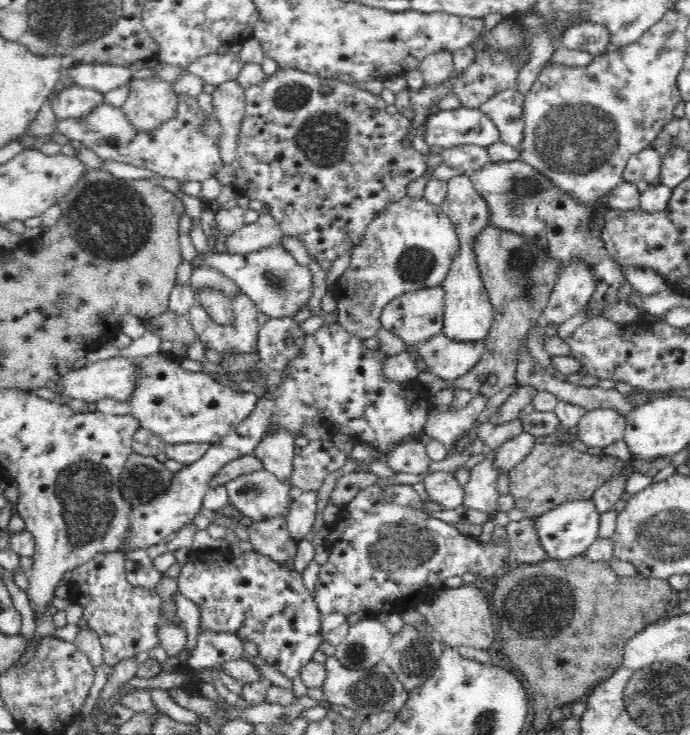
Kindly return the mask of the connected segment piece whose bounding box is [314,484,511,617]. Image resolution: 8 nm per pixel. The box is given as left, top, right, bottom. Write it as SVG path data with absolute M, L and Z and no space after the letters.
M377 484L360 490L338 514L333 527L339 527L342 534L338 542L328 544L330 557L324 566L320 566L318 589L314 593L321 614L336 612L348 617L360 611L401 613L411 605L416 607L432 591L442 590L448 578L462 577L470 572L478 575L480 583L489 583L507 566L505 559L511 556L507 542L494 544L490 541L484 546L478 537L462 535L454 525L432 518L420 508L414 510L386 502L381 490Z

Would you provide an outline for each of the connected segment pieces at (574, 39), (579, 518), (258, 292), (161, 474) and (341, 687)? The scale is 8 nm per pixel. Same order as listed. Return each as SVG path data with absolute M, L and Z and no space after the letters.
M584 22L571 25L562 34L561 44L568 49L587 52L588 54L606 53L606 46L611 42L611 34L603 24Z
M593 499L566 501L541 514L535 519L534 528L547 557L562 561L586 553L598 538L600 515Z
M282 244L270 246L248 254L217 253L212 250L200 253L191 260L193 268L209 266L234 281L246 296L249 296L259 312L271 319L293 318L299 310L308 306L312 296L312 273L308 266L300 265Z
M132 452L120 474L120 490L126 501L136 508L164 492L175 473L166 469L156 457Z
M327 656L325 661L327 670L326 680L322 686L324 698L332 704L340 704L347 709L362 715L373 715L392 711L397 714L408 701L408 691L404 689L394 671L383 660L367 670L350 670L333 656Z

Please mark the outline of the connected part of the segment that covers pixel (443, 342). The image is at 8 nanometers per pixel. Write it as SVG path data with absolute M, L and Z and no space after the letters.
M443 332L429 338L416 346L418 350L418 358L422 358L429 366L431 373L446 382L454 382L458 378L462 378L466 372L472 370L472 366L476 366L487 352L487 343L485 340L477 342L457 342L452 341Z

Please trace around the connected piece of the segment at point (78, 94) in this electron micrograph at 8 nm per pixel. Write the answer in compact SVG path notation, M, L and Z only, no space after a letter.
M74 85L55 96L51 103L57 119L88 118L96 106L103 104L103 95L93 89Z

